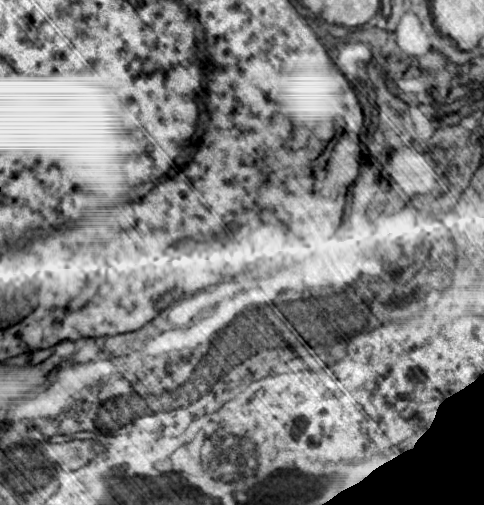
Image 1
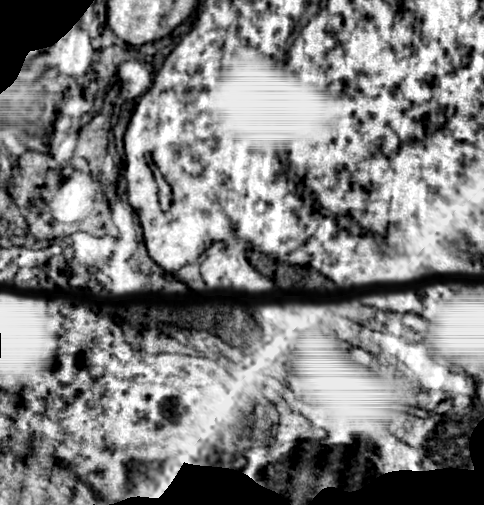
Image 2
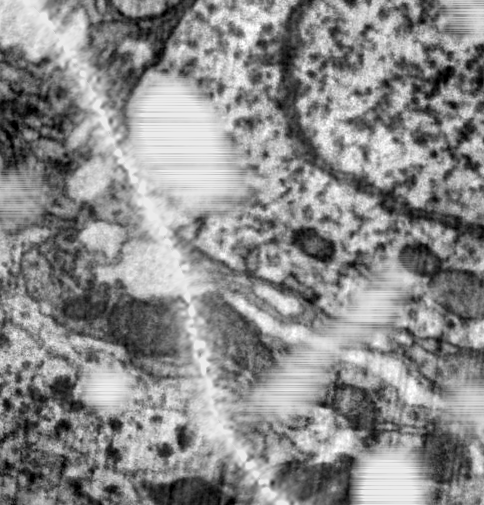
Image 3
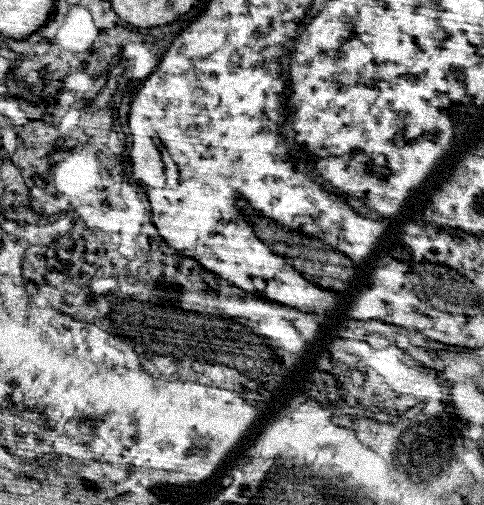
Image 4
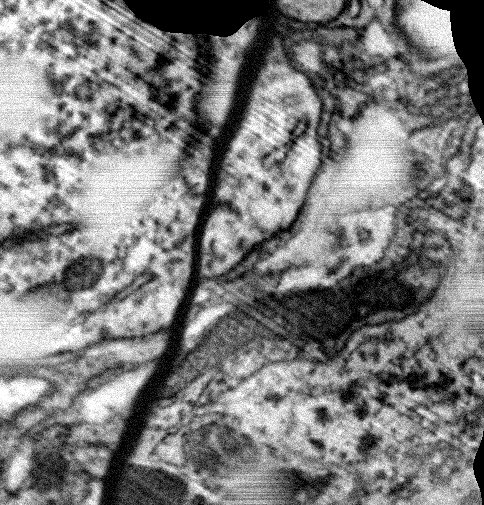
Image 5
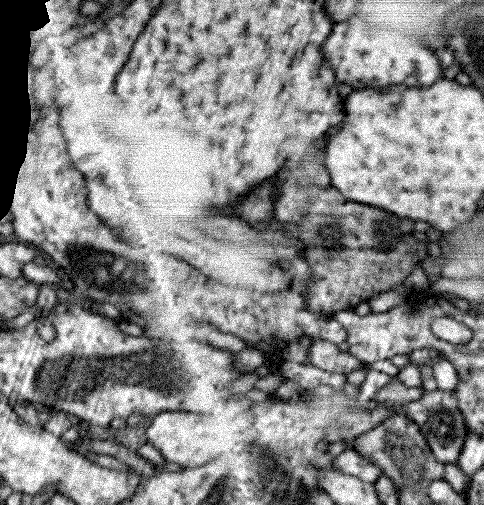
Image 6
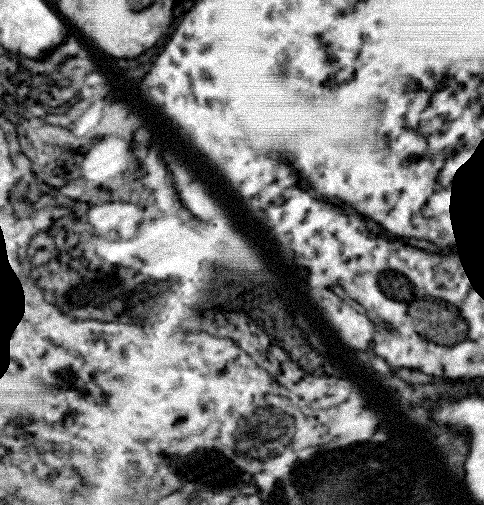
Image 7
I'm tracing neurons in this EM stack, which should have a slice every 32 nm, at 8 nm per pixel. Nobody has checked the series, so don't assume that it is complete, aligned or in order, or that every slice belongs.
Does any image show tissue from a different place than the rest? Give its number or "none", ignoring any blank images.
6

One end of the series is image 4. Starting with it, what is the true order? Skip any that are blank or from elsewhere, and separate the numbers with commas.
4, 2, 1, 3, 7, 5

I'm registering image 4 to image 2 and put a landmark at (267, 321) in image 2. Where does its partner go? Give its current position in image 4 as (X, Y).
(288, 355)

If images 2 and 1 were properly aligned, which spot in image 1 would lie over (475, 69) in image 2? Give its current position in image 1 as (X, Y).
(13, 42)

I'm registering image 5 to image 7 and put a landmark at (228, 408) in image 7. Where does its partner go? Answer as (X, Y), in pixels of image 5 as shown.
(262, 428)

